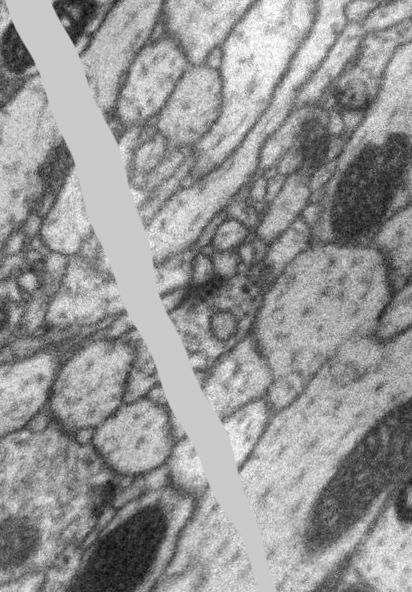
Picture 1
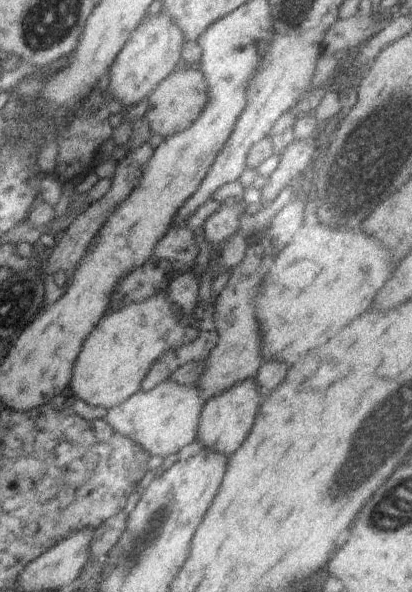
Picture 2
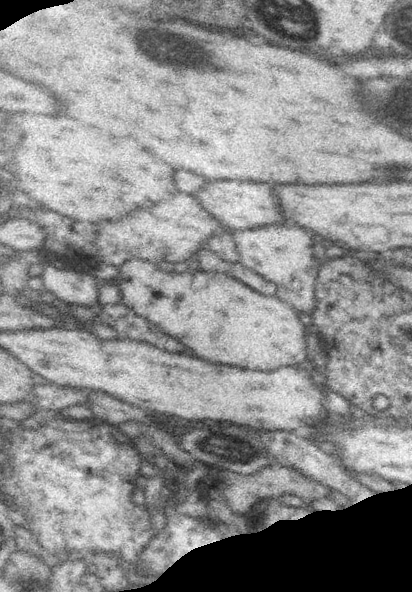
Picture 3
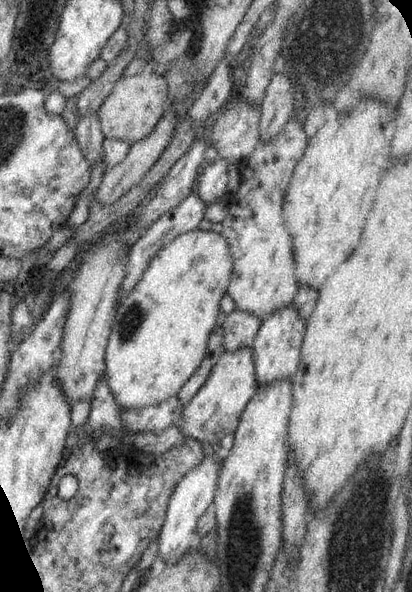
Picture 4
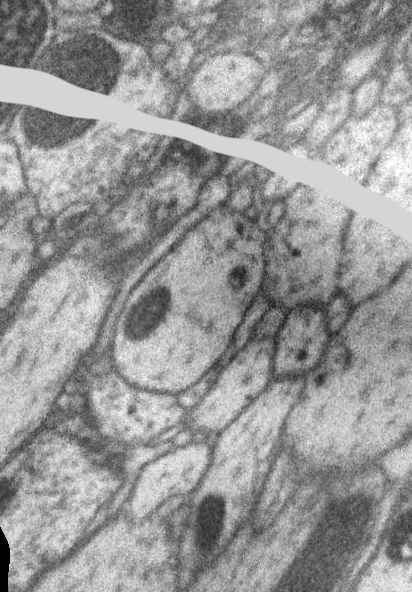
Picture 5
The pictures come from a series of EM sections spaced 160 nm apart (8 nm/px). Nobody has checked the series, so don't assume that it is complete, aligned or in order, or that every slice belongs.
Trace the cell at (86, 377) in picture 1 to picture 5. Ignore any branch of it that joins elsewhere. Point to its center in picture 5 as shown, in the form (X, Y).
(176, 329)

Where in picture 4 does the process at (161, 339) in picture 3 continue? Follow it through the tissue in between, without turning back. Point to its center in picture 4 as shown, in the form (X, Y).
(186, 217)

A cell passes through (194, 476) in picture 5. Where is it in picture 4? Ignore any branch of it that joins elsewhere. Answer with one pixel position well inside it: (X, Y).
(189, 504)

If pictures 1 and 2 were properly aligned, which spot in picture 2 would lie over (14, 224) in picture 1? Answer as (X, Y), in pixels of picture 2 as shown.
(35, 216)

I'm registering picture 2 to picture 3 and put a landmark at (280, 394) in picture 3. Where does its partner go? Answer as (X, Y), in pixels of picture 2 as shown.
(51, 347)

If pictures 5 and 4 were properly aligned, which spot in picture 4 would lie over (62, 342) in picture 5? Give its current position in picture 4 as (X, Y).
(59, 373)

